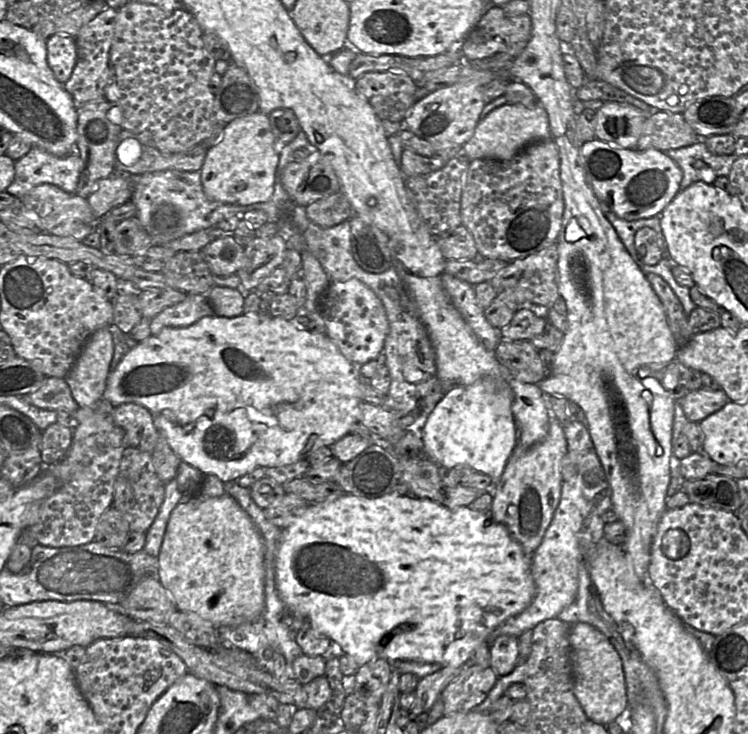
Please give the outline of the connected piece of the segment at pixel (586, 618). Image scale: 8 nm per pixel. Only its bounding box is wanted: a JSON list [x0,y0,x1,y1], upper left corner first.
[557,563,611,635]

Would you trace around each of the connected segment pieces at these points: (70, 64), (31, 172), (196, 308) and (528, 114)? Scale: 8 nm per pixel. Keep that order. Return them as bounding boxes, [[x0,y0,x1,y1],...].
[[46,34,77,84],[6,147,83,199],[151,294,214,335],[461,102,552,161]]

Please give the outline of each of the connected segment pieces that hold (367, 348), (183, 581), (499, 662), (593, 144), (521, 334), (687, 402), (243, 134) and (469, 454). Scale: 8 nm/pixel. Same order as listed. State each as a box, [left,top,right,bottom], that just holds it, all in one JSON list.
[[318,279,389,366],[157,493,265,628],[490,635,519,676],[581,138,683,221],[499,307,547,341],[676,386,730,423],[199,111,278,206],[422,381,517,483]]

